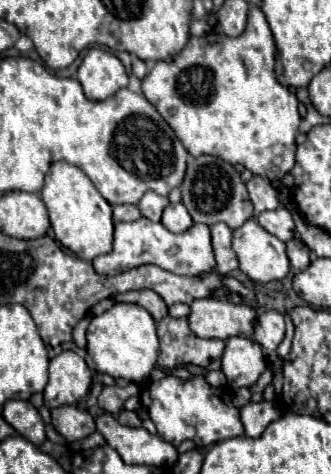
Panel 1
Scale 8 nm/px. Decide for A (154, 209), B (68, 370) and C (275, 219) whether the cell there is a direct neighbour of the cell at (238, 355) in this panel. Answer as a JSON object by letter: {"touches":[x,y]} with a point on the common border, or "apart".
{"A":"apart","B":"apart","C":"apart"}

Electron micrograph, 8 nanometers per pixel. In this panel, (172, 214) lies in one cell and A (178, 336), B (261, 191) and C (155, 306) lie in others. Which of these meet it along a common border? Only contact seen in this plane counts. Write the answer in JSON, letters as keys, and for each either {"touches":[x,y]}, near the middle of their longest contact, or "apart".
{"A":"apart","B":"apart","C":"apart"}

